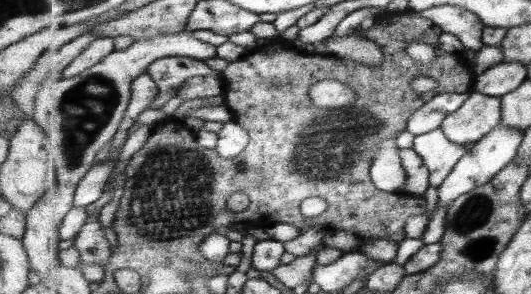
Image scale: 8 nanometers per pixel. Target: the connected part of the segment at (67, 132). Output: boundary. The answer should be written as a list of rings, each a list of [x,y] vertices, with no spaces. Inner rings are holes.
[[[190,30],[171,33],[170,35],[159,35],[147,38],[146,41],[135,41],[128,49],[114,50],[100,63],[70,79],[51,79],[40,85],[40,90],[34,96],[34,111],[31,119],[41,129],[43,155],[46,157],[42,164],[47,171],[57,179],[57,186],[52,186],[44,191],[40,199],[29,208],[25,214],[25,231],[21,239],[30,269],[38,273],[38,277],[49,274],[51,269],[60,271],[62,261],[70,258],[70,252],[61,237],[62,222],[66,214],[75,206],[74,198],[78,184],[90,171],[92,165],[96,164],[98,151],[108,145],[118,133],[129,103],[131,102],[131,88],[134,81],[142,74],[147,73],[150,64],[158,58],[166,56],[190,56],[199,60],[216,57],[216,46],[204,43],[193,36]]]

